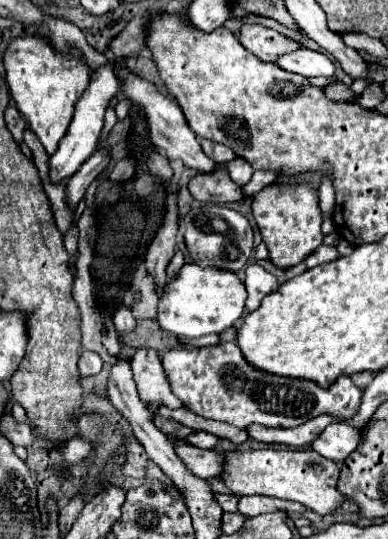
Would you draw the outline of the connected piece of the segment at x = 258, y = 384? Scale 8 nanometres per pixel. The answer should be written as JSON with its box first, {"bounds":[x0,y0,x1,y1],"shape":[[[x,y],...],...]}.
{"bounds":[161,343,363,429],"shape":[[[237,343],[169,349],[163,353],[161,361],[173,393],[187,409],[205,419],[223,421],[239,429],[247,429],[251,423],[265,427],[297,427],[317,417],[317,409],[322,409],[322,415],[333,415],[349,421],[353,415],[357,415],[357,407],[361,407],[363,391],[355,387],[349,377],[341,377],[337,383],[333,383],[333,387],[325,389],[309,383],[307,379],[265,375],[265,371],[257,371],[245,363]]]}

